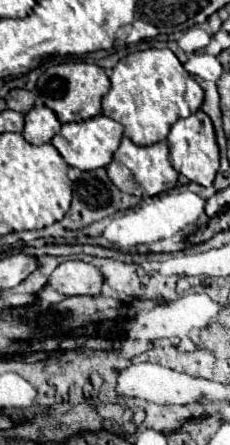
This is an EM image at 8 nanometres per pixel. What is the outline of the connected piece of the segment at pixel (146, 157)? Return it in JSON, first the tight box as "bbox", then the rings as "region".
{"bbox":[107,137,177,197],"region":[[[123,137],[119,149],[113,155],[113,161],[107,165],[107,175],[119,191],[131,193],[137,197],[145,197],[145,195],[153,197],[153,195],[169,191],[177,185],[177,173],[169,163],[169,151],[167,151],[165,143],[139,147],[127,137]]]}

